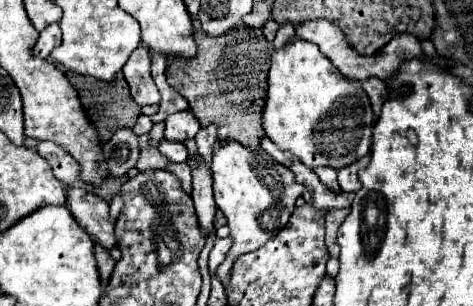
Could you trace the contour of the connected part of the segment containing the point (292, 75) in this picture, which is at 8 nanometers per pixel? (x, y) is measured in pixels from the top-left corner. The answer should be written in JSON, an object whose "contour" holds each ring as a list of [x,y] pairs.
{"contour":[[[294,37],[284,47],[274,49],[268,71],[268,93],[262,109],[262,125],[266,135],[282,149],[296,155],[306,167],[326,165],[342,169],[368,155],[372,145],[372,107],[362,83],[348,79],[332,65],[332,61],[314,45]]]}

